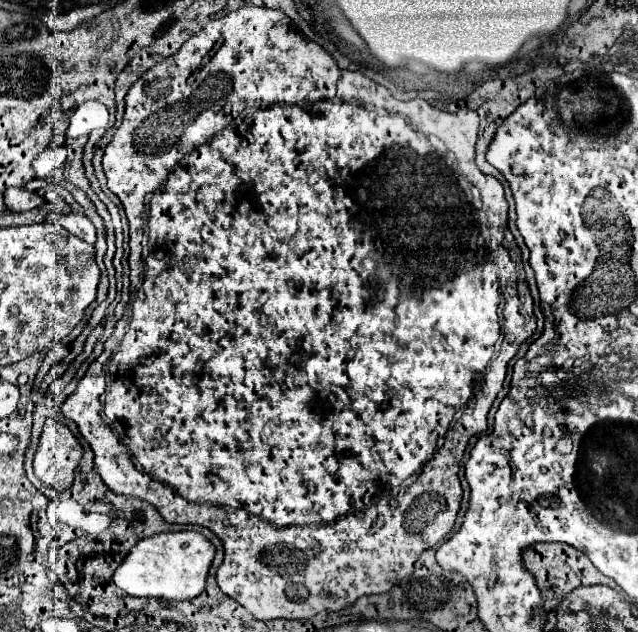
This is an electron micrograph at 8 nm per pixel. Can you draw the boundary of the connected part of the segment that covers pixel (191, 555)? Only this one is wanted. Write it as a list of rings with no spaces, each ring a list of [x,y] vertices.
[[[162,532],[142,538],[120,568],[114,572],[114,584],[130,596],[164,598],[164,600],[192,600],[206,590],[206,578],[214,560],[214,544],[200,532]]]

